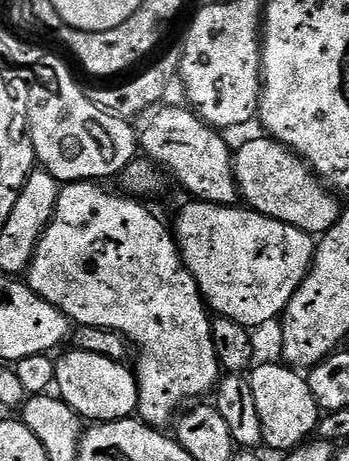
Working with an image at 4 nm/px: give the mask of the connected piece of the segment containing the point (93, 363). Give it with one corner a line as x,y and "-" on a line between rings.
78,348
72,352
63,354
61,358
58,356
55,361
55,389
61,400
69,404
78,417
89,423
132,418
137,412
137,379
134,370
120,361
103,359
103,355

